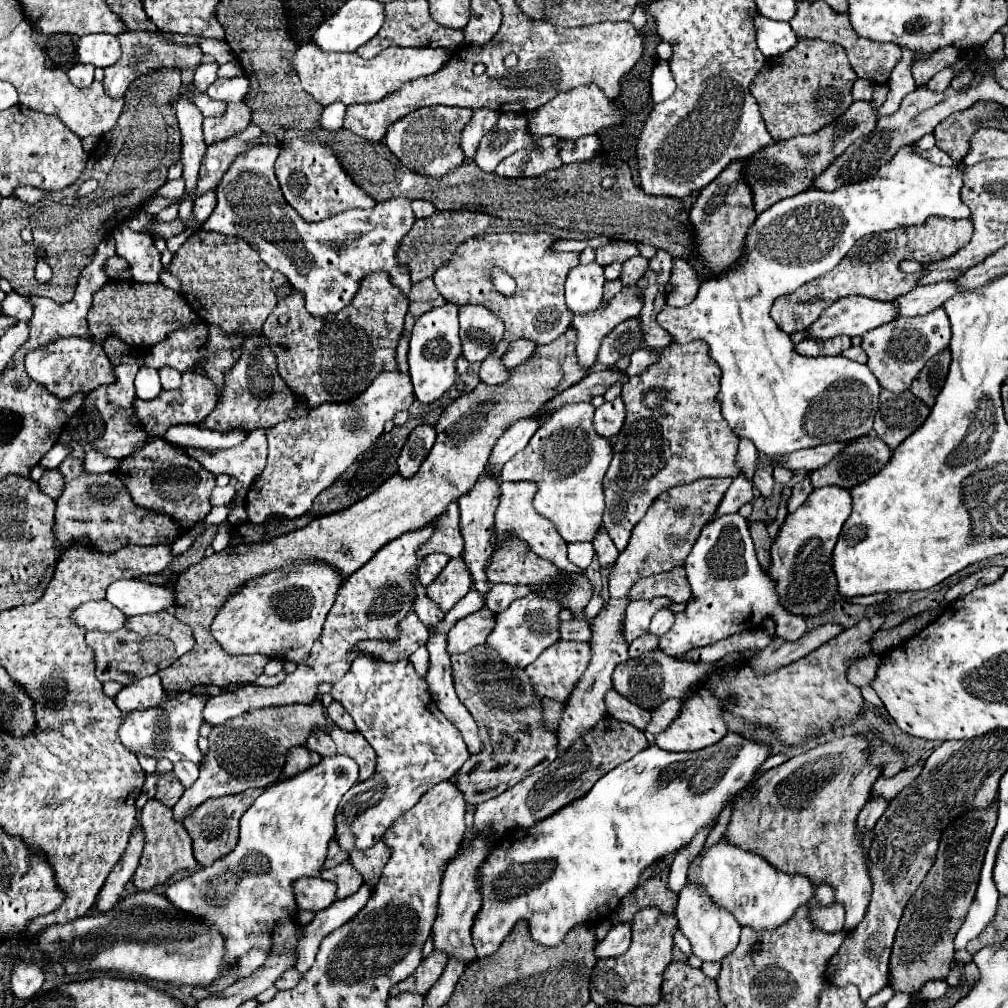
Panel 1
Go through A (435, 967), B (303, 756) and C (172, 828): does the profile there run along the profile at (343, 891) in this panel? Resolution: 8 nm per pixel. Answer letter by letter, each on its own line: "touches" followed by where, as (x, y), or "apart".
A: apart
B: apart
C: apart

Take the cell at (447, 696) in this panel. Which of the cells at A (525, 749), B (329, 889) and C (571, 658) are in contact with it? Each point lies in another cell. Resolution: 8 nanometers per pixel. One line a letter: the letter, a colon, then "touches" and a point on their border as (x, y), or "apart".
A: touches (466, 708)
B: apart
C: apart

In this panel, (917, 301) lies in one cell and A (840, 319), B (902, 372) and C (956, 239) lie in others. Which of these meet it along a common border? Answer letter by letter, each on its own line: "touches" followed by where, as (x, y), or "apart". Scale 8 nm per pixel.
A: touches (897, 307)
B: touches (921, 314)
C: touches (905, 293)

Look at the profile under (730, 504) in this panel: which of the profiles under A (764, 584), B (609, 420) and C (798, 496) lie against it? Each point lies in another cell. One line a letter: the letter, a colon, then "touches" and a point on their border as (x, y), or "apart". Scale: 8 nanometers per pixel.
A: touches (726, 513)
B: apart
C: apart

